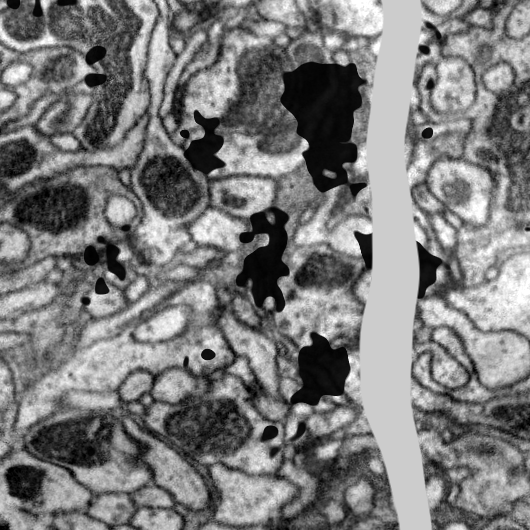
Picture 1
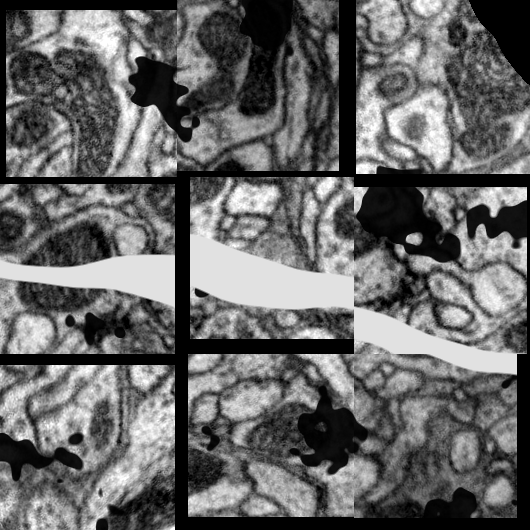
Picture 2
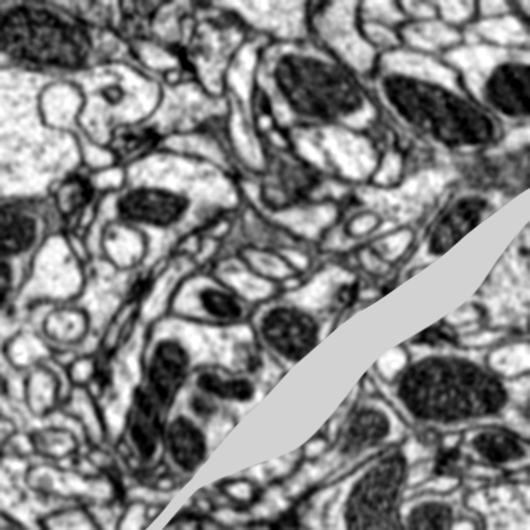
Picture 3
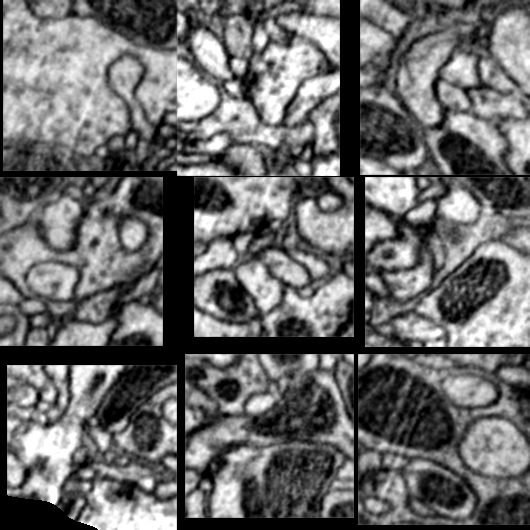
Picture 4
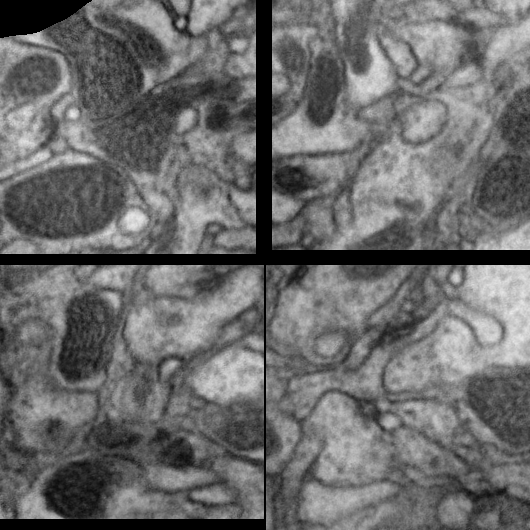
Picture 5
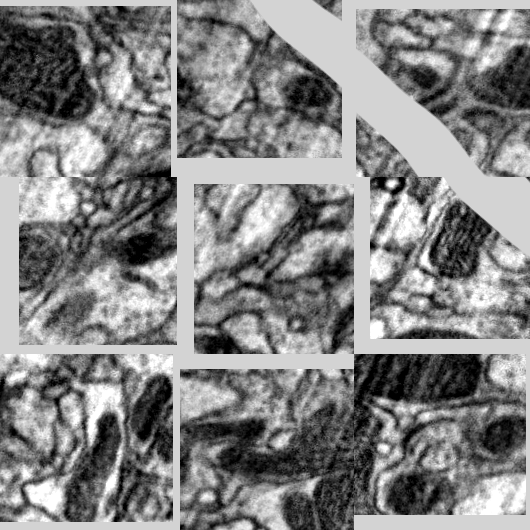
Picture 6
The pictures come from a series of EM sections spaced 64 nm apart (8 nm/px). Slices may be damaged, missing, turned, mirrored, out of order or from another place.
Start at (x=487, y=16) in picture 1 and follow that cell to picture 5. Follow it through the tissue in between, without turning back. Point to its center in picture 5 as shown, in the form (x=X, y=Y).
(x=478, y=17)

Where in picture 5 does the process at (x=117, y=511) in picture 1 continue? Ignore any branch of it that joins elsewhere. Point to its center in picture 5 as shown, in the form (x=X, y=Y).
(x=181, y=510)

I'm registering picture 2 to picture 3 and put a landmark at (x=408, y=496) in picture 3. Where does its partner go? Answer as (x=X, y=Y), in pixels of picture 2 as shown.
(x=59, y=143)

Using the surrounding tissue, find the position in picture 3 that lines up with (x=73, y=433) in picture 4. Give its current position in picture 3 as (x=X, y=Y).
(x=117, y=469)

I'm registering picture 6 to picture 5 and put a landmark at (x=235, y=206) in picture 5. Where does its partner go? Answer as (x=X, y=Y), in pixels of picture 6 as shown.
(x=270, y=340)

